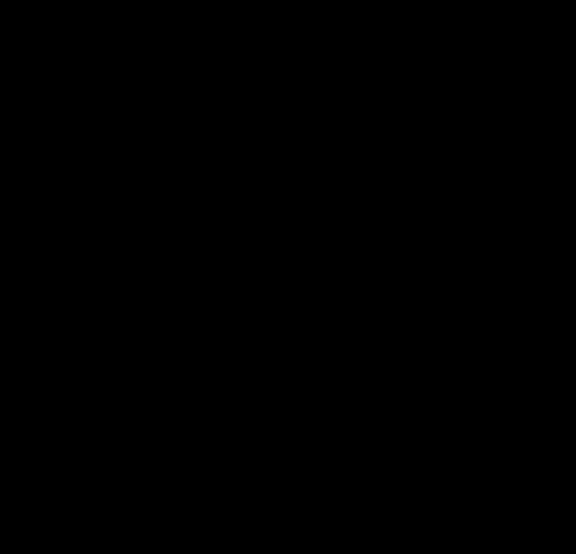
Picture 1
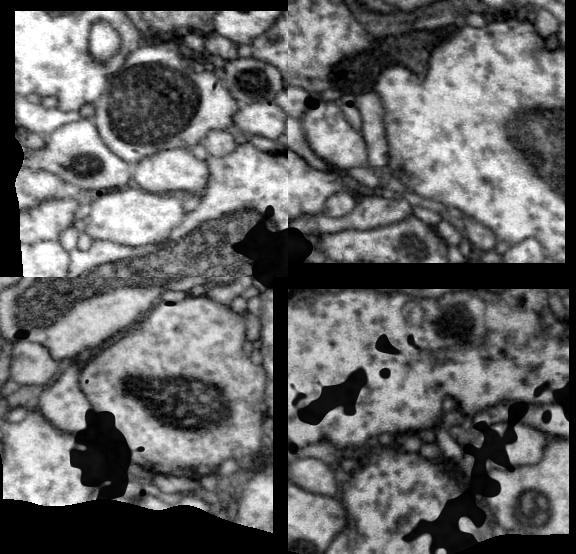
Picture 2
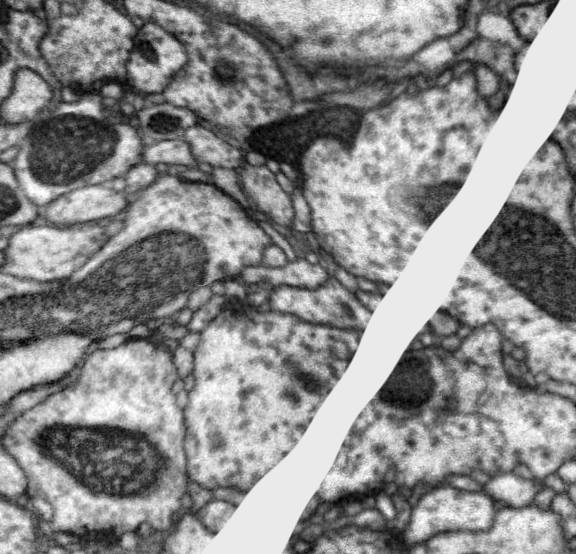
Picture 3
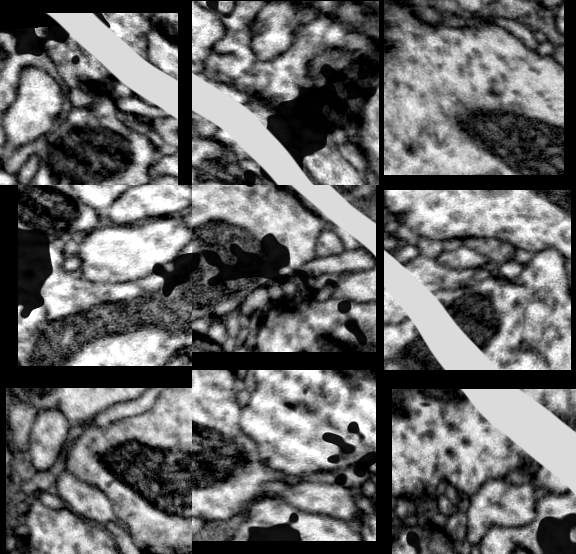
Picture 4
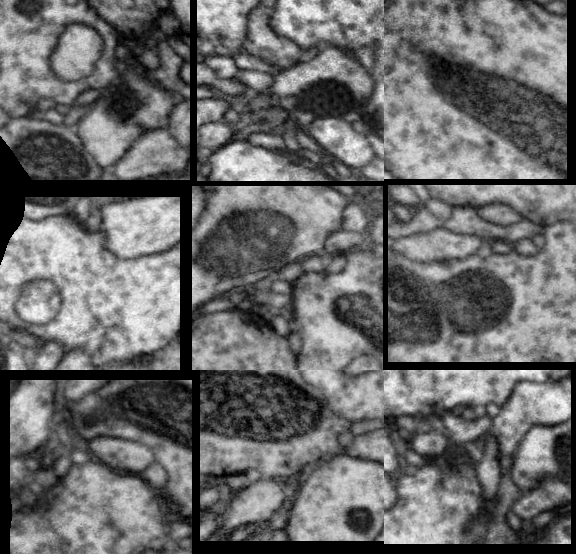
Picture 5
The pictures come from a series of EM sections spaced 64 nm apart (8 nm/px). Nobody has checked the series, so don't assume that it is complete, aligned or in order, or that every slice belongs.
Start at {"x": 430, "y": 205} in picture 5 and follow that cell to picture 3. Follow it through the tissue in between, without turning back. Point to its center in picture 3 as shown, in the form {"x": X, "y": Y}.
{"x": 350, "y": 282}

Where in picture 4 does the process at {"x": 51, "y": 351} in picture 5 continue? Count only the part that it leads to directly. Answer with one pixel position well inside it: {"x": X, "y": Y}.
{"x": 22, "y": 415}

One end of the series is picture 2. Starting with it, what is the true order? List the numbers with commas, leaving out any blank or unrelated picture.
2, 3, 4, 5

